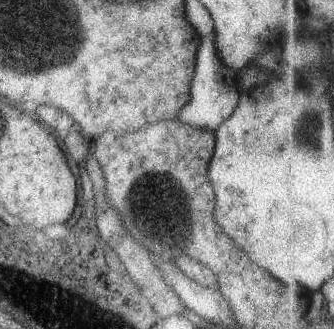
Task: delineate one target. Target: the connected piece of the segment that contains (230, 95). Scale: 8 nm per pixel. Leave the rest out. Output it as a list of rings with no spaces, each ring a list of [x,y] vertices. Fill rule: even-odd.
[[[212,34],[200,37],[200,46],[196,52],[193,72],[194,78],[190,84],[190,100],[178,112],[178,120],[188,122],[194,128],[214,132],[232,114],[240,93],[236,88],[236,71],[220,62]]]

